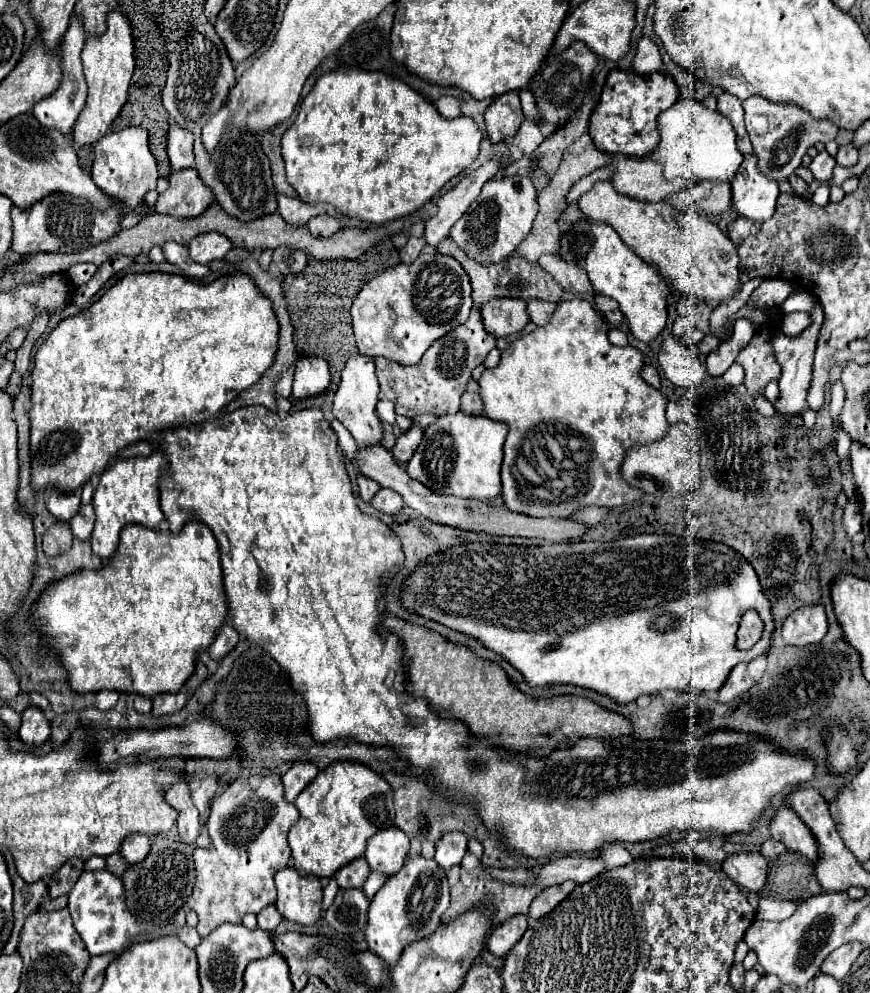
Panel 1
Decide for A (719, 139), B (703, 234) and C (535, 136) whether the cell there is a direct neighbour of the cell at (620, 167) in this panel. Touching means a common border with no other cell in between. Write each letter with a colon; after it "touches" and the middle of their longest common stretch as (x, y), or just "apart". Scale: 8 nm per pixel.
A: touches (678, 179)
B: touches (632, 197)
C: apart

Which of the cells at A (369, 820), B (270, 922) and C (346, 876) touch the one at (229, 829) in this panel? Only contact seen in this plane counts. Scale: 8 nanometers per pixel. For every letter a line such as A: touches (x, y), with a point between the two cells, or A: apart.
A: touches (289, 830)
B: touches (265, 907)
C: apart

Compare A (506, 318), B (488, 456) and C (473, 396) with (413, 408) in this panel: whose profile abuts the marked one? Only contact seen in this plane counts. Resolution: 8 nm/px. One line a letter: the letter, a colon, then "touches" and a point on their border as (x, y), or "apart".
A: touches (483, 326)
B: touches (449, 413)
C: touches (463, 393)

